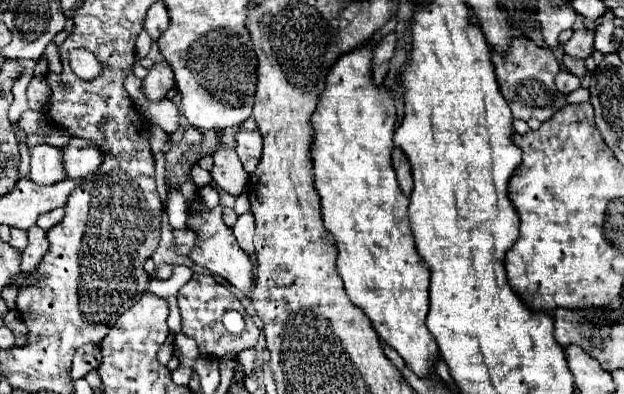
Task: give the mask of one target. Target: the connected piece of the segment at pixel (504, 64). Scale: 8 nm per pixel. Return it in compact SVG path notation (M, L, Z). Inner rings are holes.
M514 38L510 54L500 56L492 52L492 62L496 66L496 78L500 90L514 114L514 118L530 120L536 118L540 122L548 122L558 110L562 110L566 102L566 94L558 94L556 90L556 74L560 72L560 62L552 54L550 48L540 48L528 38Z

